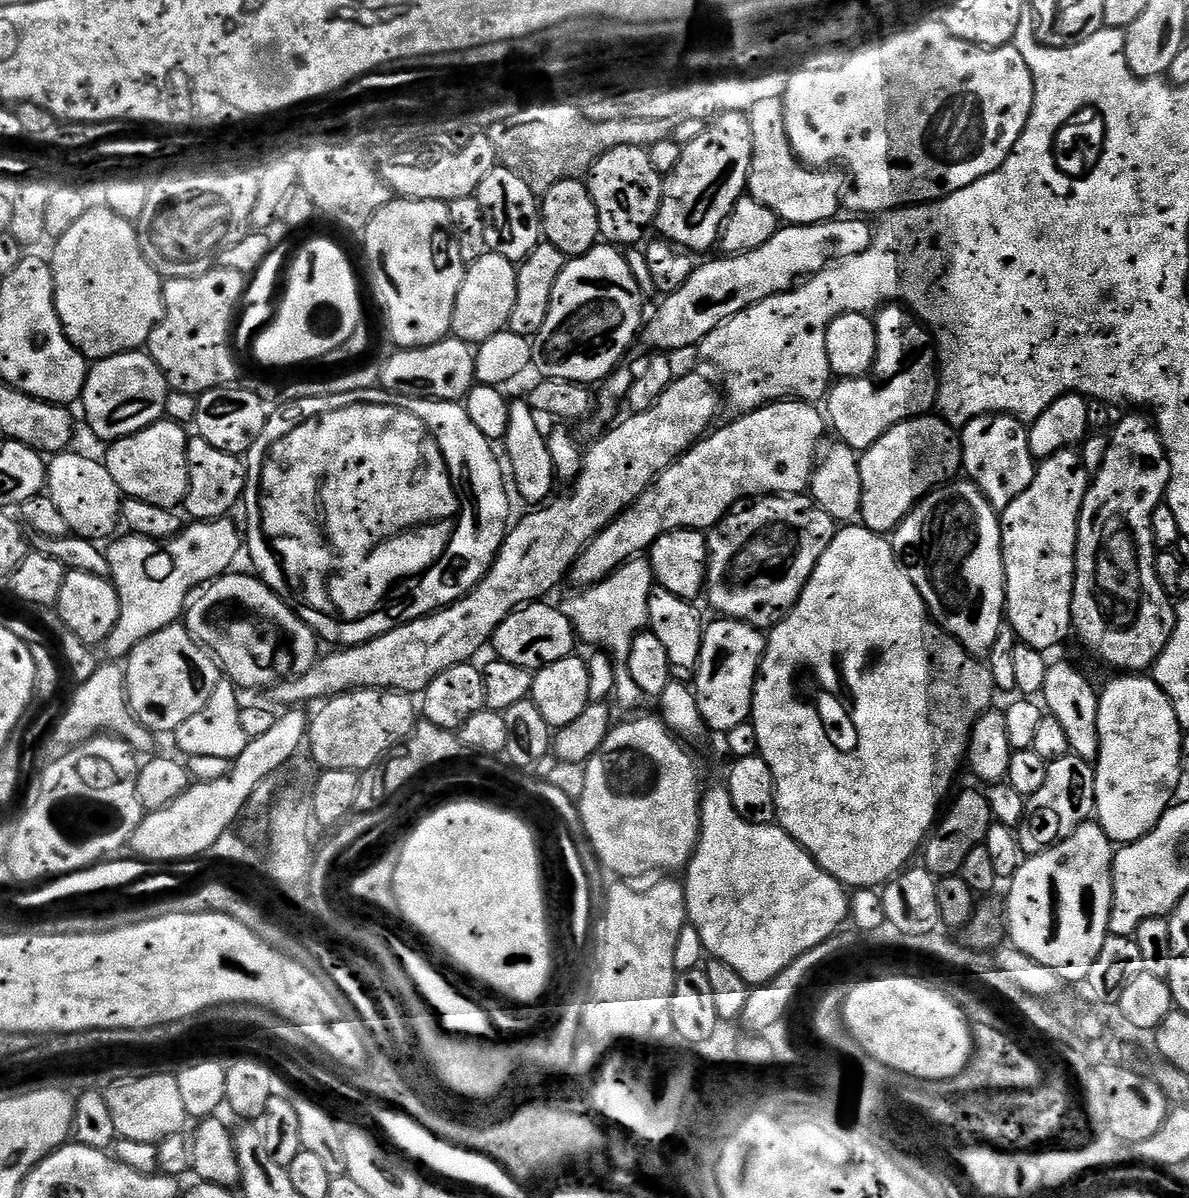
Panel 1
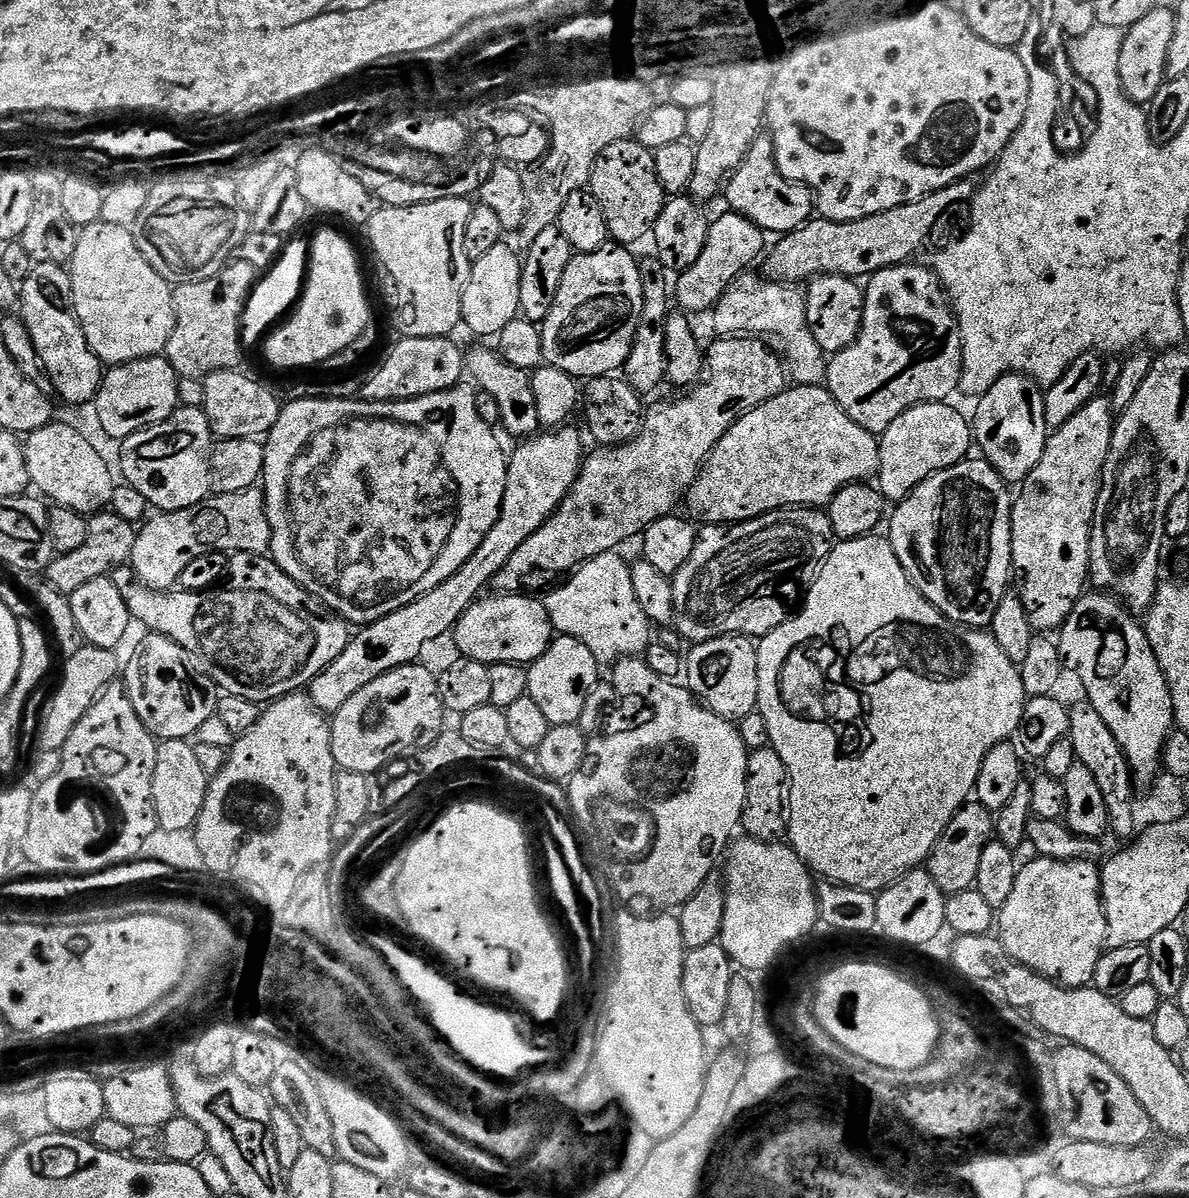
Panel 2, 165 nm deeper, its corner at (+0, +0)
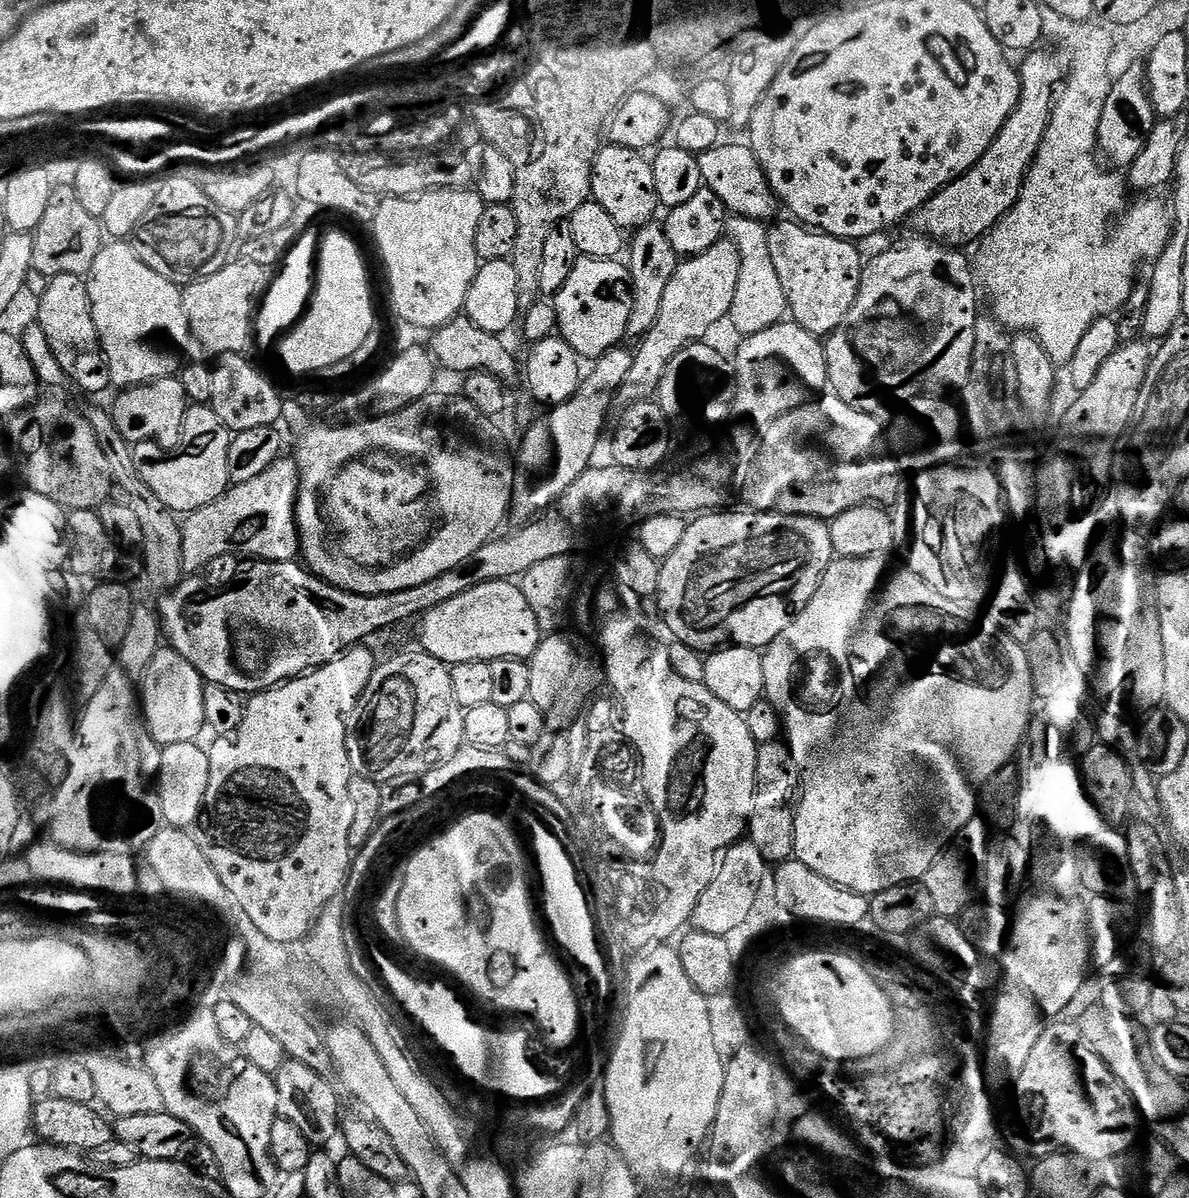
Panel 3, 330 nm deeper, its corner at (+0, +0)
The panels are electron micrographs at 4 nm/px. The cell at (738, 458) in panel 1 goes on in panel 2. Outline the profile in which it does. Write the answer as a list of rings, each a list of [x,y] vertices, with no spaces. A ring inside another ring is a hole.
[[[809,382],[799,386],[785,387],[784,391],[778,393],[774,398],[762,402],[762,406],[758,406],[742,418],[738,418],[734,422],[734,426],[730,426],[730,430],[726,430],[726,434],[722,434],[718,446],[714,446],[714,450],[708,455],[707,462],[700,469],[698,478],[688,487],[686,508],[688,504],[689,513],[687,512],[687,515],[693,521],[699,522],[701,525],[740,524],[743,520],[753,520],[759,516],[764,516],[768,512],[777,512],[780,508],[806,508],[811,506],[823,509],[832,501],[834,494],[838,494],[838,490],[842,490],[847,484],[868,482],[875,477],[876,471],[880,469],[879,439],[873,433],[862,430],[862,426],[858,426],[858,422],[850,419],[842,410],[842,406],[838,406],[838,402],[829,394],[827,387],[815,388],[814,384]]]

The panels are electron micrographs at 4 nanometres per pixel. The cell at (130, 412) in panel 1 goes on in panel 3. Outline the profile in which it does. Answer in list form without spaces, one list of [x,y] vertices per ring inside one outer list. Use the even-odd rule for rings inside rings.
[[[167,376],[164,380],[152,380],[149,384],[138,384],[135,388],[126,388],[119,393],[116,405],[110,411],[122,438],[135,446],[154,443],[165,450],[175,450],[184,440],[184,419],[190,407],[186,390],[176,376]]]

